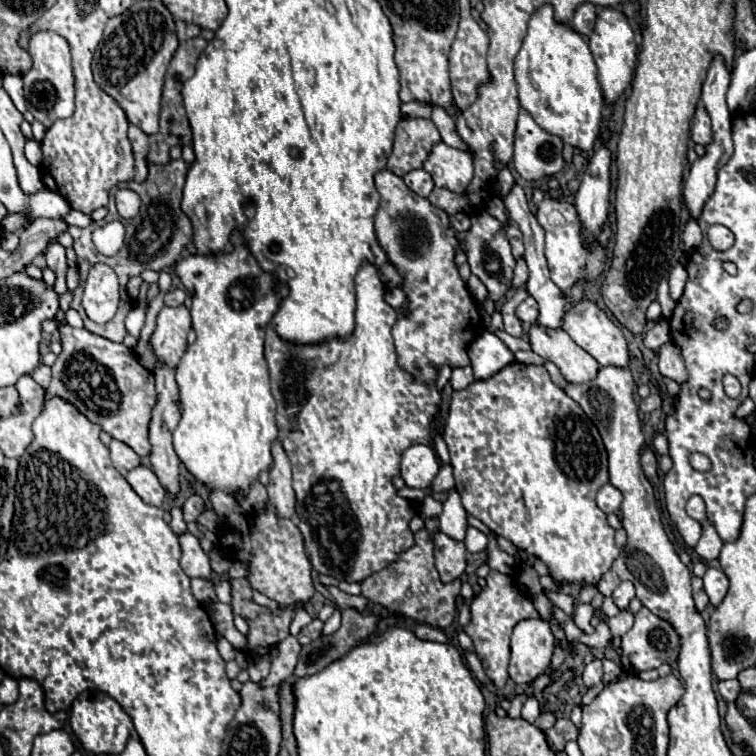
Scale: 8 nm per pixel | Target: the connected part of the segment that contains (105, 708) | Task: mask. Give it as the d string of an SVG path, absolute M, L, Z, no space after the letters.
M87 690L77 696L71 706L69 724L81 746L91 754L121 754L133 732L133 722L125 714L125 710L113 698L99 690Z

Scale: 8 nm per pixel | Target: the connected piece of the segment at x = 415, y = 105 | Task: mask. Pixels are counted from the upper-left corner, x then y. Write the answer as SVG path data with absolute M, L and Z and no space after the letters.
M407 102L401 104L401 116L403 118L429 118L431 116L431 106L423 104L423 102Z

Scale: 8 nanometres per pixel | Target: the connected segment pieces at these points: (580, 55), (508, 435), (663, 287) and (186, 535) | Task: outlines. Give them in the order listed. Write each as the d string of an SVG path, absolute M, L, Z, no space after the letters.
M543 6L531 16L513 68L521 108L525 108L543 130L559 136L563 144L571 144L583 152L593 150L601 134L599 124L605 106L597 82L597 66L587 40L571 26L555 22L551 6Z
M513 362L487 380L475 380L467 388L455 390L451 396L449 416L445 420L443 440L445 440L449 454L451 454L451 466L453 466L453 474L455 474L455 490L459 490L459 496L463 500L465 510L471 516L479 518L483 524L487 524L495 532L495 536L503 536L503 538L511 540L517 548L523 548L527 554L539 558L549 568L549 576L557 584L571 586L571 584L581 582L583 586L595 586L601 580L601 576L611 568L611 564L619 556L619 548L615 546L615 530L607 524L605 512L601 512L595 504L595 494L599 492L599 488L603 484L609 482L605 446L601 442L601 436L599 436L595 424L585 416L585 412L581 410L581 406L575 400L571 400L559 386L555 386L551 382L551 378L543 366Z
M661 280L657 292L659 292L657 300L659 300L661 308L663 308L663 316L669 318L669 316L673 314L673 310L675 310L675 302L673 302L673 298L669 296L669 284L667 284L667 280Z
M183 532L177 536L181 544L181 568L189 578L205 578L211 580L213 570L209 566L209 556L203 552L199 538L191 532Z

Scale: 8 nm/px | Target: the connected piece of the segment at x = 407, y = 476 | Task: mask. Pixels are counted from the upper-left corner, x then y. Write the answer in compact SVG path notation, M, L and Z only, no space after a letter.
M415 444L403 452L401 478L411 488L427 488L439 472L435 450L425 444Z

